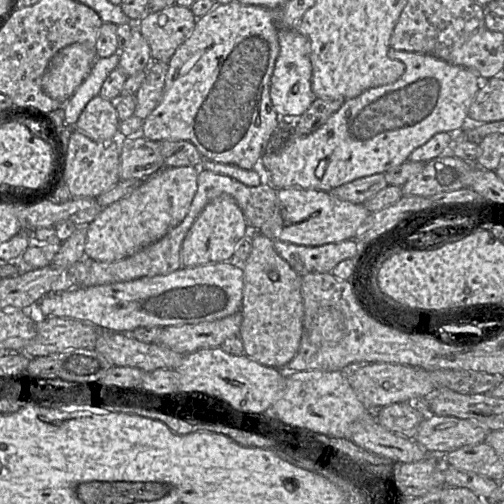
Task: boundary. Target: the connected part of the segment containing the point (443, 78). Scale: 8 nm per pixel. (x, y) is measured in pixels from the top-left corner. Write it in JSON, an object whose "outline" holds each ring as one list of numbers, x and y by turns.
{"outline":[[390,47,388,57,404,63,403,75,392,84,369,88,359,96,346,100,328,120,314,132,305,136,293,135,276,152,261,156,266,170,266,181,275,189,301,188,330,192,332,189,356,179,386,173,408,161,410,154,428,142,435,134,456,134,468,122,470,105,483,80,474,71,450,64,431,55,399,51]]}

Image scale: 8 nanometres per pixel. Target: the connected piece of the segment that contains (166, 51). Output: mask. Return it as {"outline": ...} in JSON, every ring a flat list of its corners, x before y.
{"outline":[[177,4,134,22,151,49,152,62,167,62,195,27,190,8]]}

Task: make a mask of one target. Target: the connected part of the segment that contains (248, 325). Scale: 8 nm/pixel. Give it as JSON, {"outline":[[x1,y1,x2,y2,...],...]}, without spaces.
{"outline":[[251,233,252,249,243,268,243,296,240,311,242,322,239,337,244,345,244,354,256,362,281,369,297,354,302,338,304,303,301,276,277,253,273,240,262,233]]}

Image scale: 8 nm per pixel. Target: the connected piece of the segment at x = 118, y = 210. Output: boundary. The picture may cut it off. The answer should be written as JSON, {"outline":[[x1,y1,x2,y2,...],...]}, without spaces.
{"outline":[[164,166,131,194,104,207,87,225,85,257,99,262,114,262,160,240,187,215,197,191,198,173,198,167]]}

